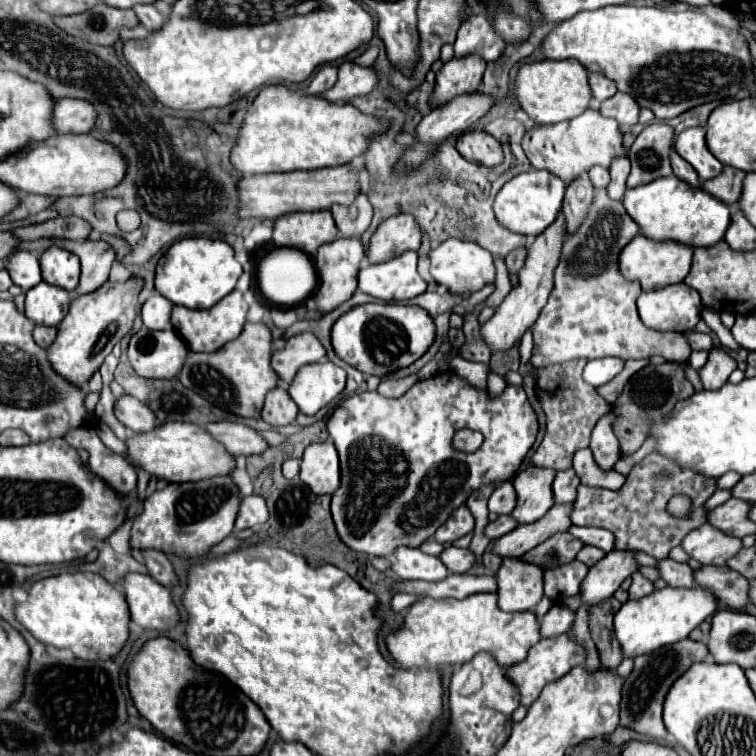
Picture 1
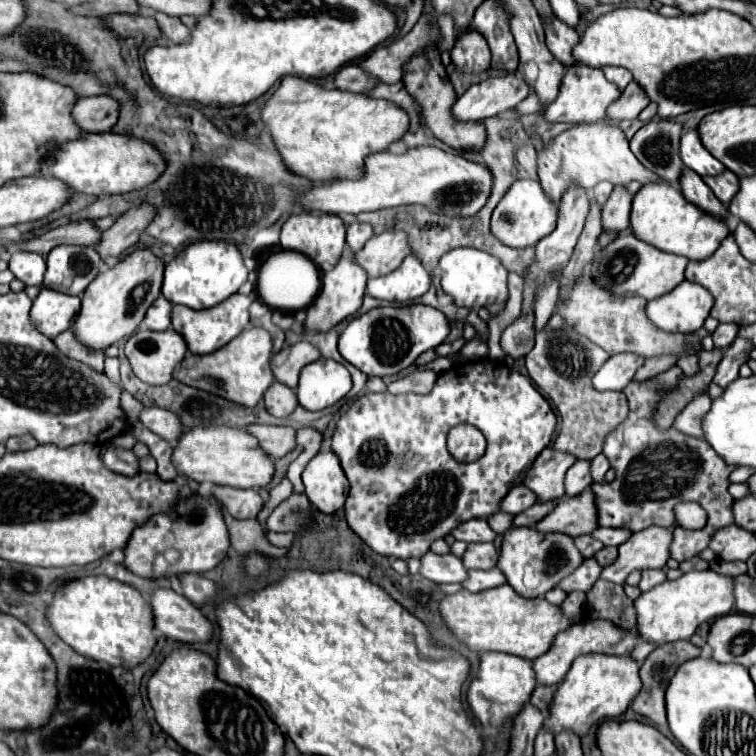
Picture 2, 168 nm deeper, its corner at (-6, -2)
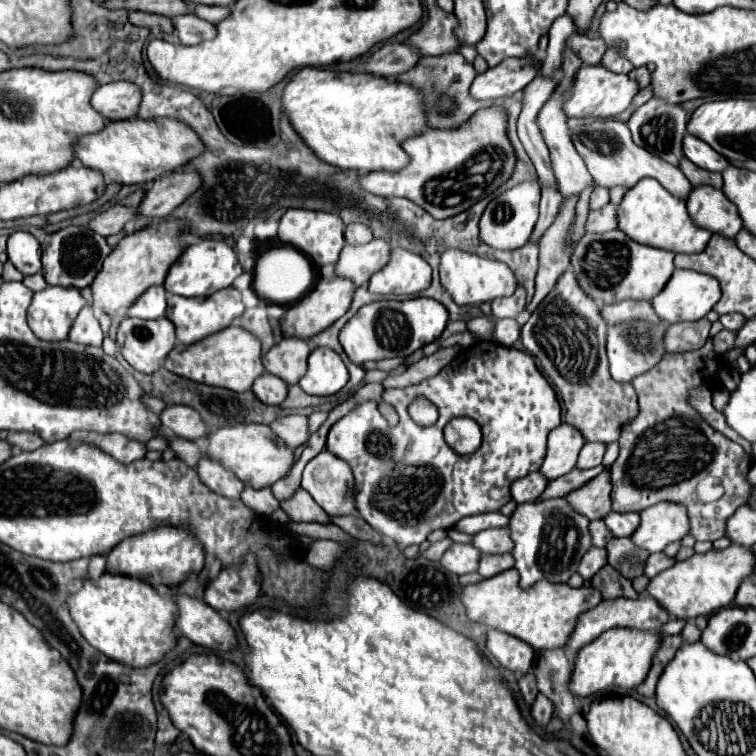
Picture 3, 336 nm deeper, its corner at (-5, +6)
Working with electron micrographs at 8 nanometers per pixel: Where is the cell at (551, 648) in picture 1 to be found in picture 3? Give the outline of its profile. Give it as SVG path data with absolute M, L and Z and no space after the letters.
M640 596L636 600L628 600L628 598L602 600L596 608L592 608L580 616L580 620L578 620L578 624L570 636L568 648L578 652L582 646L590 644L602 632L606 632L614 626L628 626L628 628L640 628L640 630L660 630L668 620L670 620L668 612L664 612L664 608L660 608L660 604L656 604L656 600L652 600L652 596Z

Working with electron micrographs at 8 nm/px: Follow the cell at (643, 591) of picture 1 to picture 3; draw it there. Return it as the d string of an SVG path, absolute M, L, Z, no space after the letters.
M664 552L650 554L650 558L648 558L648 562L646 562L646 570L644 570L644 574L646 574L648 578L654 578L654 576L660 574L662 570L674 566L674 562L676 562L676 560L670 558L670 556L666 556Z

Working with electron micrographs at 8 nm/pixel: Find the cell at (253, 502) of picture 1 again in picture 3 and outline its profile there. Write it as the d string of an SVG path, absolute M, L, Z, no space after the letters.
M200 456L196 470L198 470L200 480L210 490L214 490L226 498L234 498L234 500L240 498L244 484L234 476L234 472L228 472L218 460L208 460L206 456Z

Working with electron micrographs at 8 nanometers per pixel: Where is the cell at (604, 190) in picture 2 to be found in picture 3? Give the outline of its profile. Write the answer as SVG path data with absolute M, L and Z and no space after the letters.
M596 186L592 196L590 196L590 210L600 210L604 208L604 204L608 204L608 188L602 188L602 186Z

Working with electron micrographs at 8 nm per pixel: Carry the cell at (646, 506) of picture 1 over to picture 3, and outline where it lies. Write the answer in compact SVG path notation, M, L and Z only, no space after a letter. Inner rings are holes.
M712 338L704 348L684 354L664 354L664 358L646 374L632 380L638 392L640 414L624 426L620 436L620 456L612 464L612 510L614 512L642 512L656 502L680 502L688 508L696 540L714 542L726 536L726 520L738 506L748 502L752 484L746 480L752 460L744 448L720 432L716 432L688 402L690 390L714 382L720 384L720 372L726 368L712 348ZM706 476L718 478L724 486L722 498L702 502L698 484Z

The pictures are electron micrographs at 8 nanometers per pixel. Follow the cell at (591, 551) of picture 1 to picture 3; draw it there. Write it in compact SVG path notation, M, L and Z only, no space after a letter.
M614 538L608 542L606 550L608 550L608 564L616 568L622 576L632 580L644 574L644 564L650 552L638 548L630 538Z

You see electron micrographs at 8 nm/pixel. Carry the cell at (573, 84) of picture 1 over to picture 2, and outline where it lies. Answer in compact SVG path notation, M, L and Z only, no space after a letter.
M573 64L573 66L567 66L567 70L563 74L557 98L543 108L541 116L547 122L565 122L565 124L597 122L597 120L605 118L607 106L613 100L617 100L617 96L621 96L619 88L603 76L601 68L593 68L593 66L587 66L587 64Z

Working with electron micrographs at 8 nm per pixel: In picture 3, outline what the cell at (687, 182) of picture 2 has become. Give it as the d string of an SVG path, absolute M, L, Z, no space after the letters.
M698 186L688 198L688 212L696 226L728 238L734 238L742 230L742 218L738 216L736 206L720 190Z

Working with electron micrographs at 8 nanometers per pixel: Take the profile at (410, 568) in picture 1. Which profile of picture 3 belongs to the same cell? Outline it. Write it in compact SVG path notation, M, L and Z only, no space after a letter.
M454 542L444 552L440 564L454 574L468 574L468 572L476 572L476 568L480 564L480 556L482 556L482 552L478 548L474 548L472 544L456 544Z

